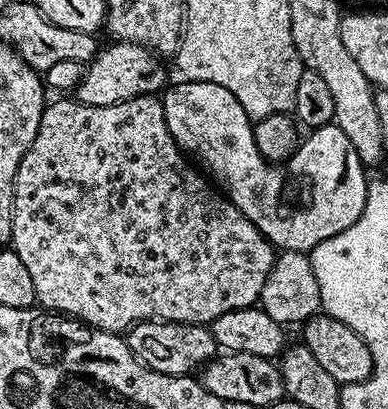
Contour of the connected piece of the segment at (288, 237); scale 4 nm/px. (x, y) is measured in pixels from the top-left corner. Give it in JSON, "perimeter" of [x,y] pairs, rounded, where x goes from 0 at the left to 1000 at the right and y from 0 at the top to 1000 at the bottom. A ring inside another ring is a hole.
{"perimeter":[[[477,193],[461,200],[461,208],[441,205],[412,237],[443,340],[472,377],[503,374],[510,381],[508,401],[570,455],[593,494],[686,577],[698,599],[727,614],[802,614],[928,535],[938,516],[948,423],[907,350],[897,350],[897,330],[887,330],[871,306],[853,301],[791,323],[727,411],[660,369],[649,289],[634,279],[629,262],[619,262],[608,232],[598,232],[588,213]]]}

